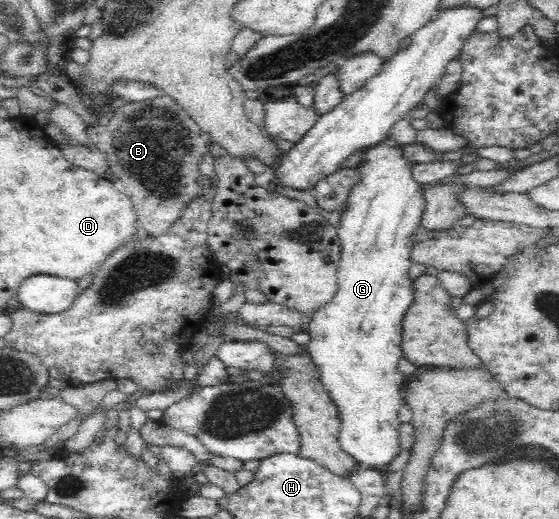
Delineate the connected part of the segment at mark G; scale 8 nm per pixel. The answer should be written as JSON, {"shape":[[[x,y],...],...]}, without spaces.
{"shape":[[[386,140],[380,142],[378,146],[370,146],[364,153],[365,163],[360,166],[360,175],[362,178],[357,185],[351,188],[348,199],[345,201],[346,211],[341,213],[340,221],[336,228],[336,232],[339,233],[340,243],[343,244],[341,254],[341,261],[338,267],[338,290],[334,295],[334,298],[324,305],[323,308],[316,310],[310,318],[310,324],[307,329],[307,333],[310,336],[310,341],[307,344],[307,351],[312,358],[313,364],[320,371],[320,381],[324,386],[324,389],[328,392],[330,399],[335,404],[339,417],[339,436],[337,442],[339,442],[339,449],[343,449],[348,456],[353,458],[353,461],[357,462],[357,465],[361,465],[365,468],[371,468],[374,470],[380,470],[389,465],[397,455],[401,455],[400,446],[400,434],[401,429],[400,407],[405,404],[403,393],[401,393],[401,387],[403,387],[403,381],[405,377],[403,373],[400,373],[398,369],[400,360],[402,359],[401,350],[401,321],[403,321],[403,313],[409,309],[411,301],[413,301],[413,292],[411,292],[411,285],[414,280],[410,280],[407,272],[413,265],[413,262],[409,260],[409,253],[414,244],[410,239],[419,227],[419,215],[423,215],[423,200],[422,194],[419,192],[420,184],[418,184],[411,174],[409,174],[409,164],[403,157],[399,150],[397,150],[397,142],[391,142]]]}

